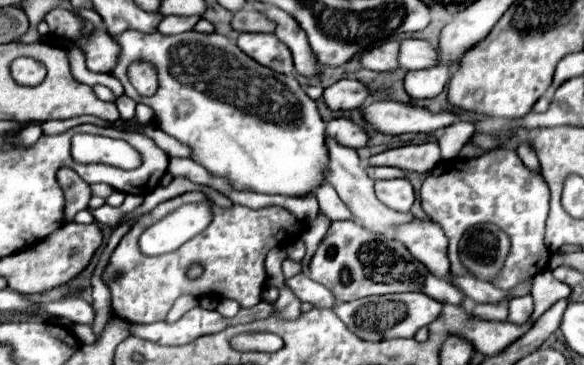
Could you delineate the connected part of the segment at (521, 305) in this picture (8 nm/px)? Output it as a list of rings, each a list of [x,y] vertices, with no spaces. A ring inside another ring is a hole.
[[[524,296],[524,298],[512,298],[510,300],[510,316],[508,320],[510,322],[516,322],[516,324],[524,324],[530,314],[534,310],[534,304],[532,304],[532,296]]]

